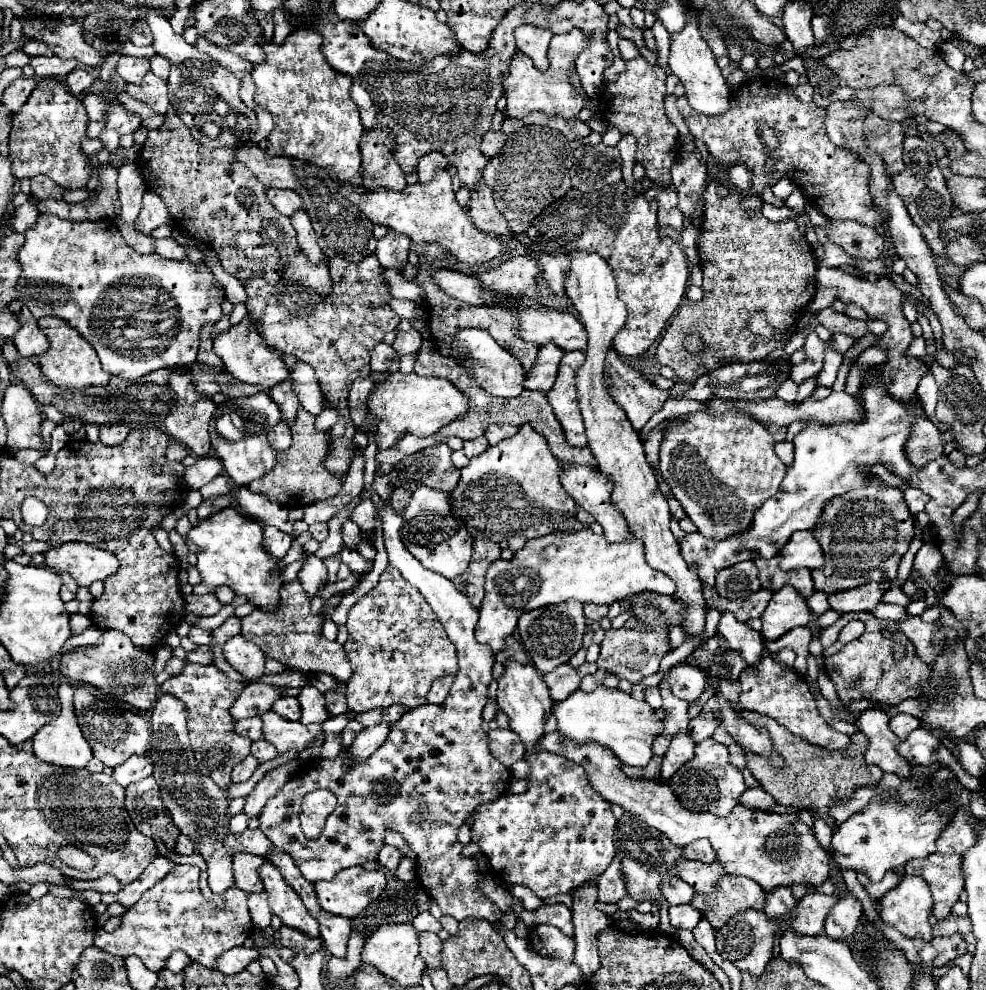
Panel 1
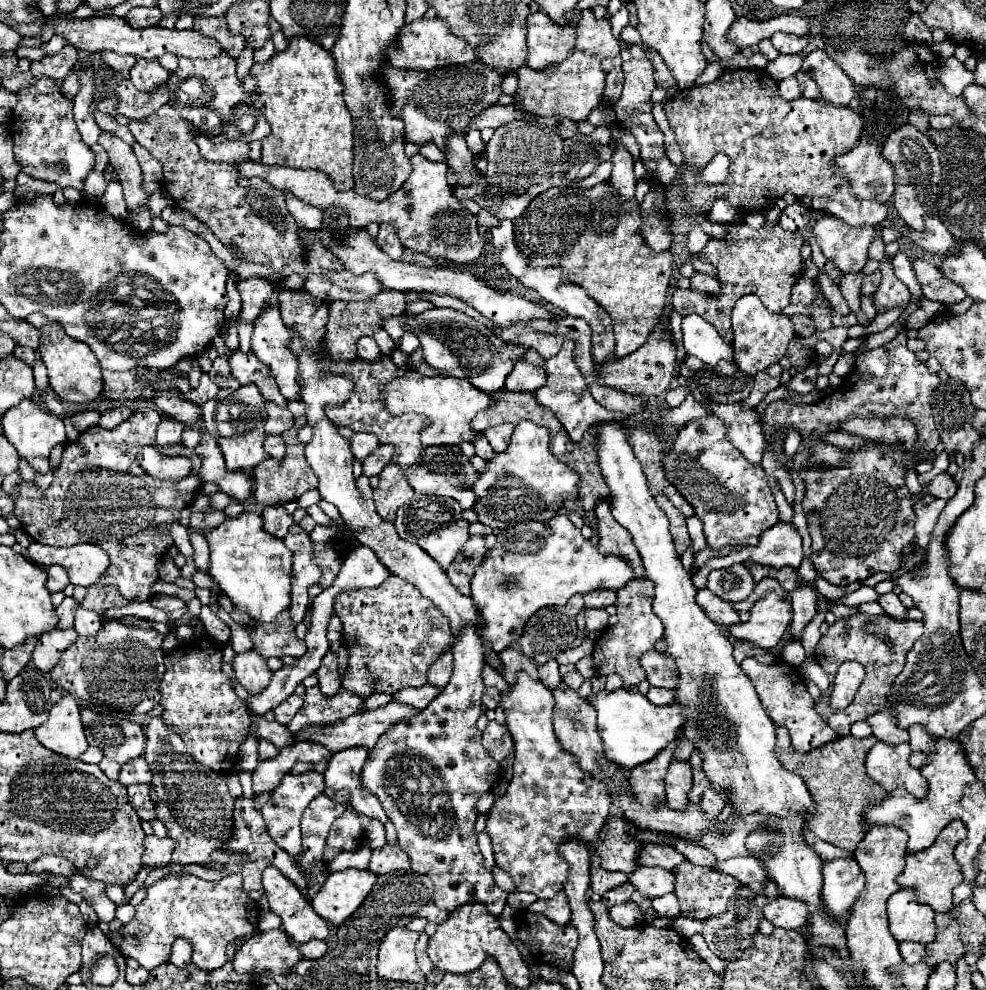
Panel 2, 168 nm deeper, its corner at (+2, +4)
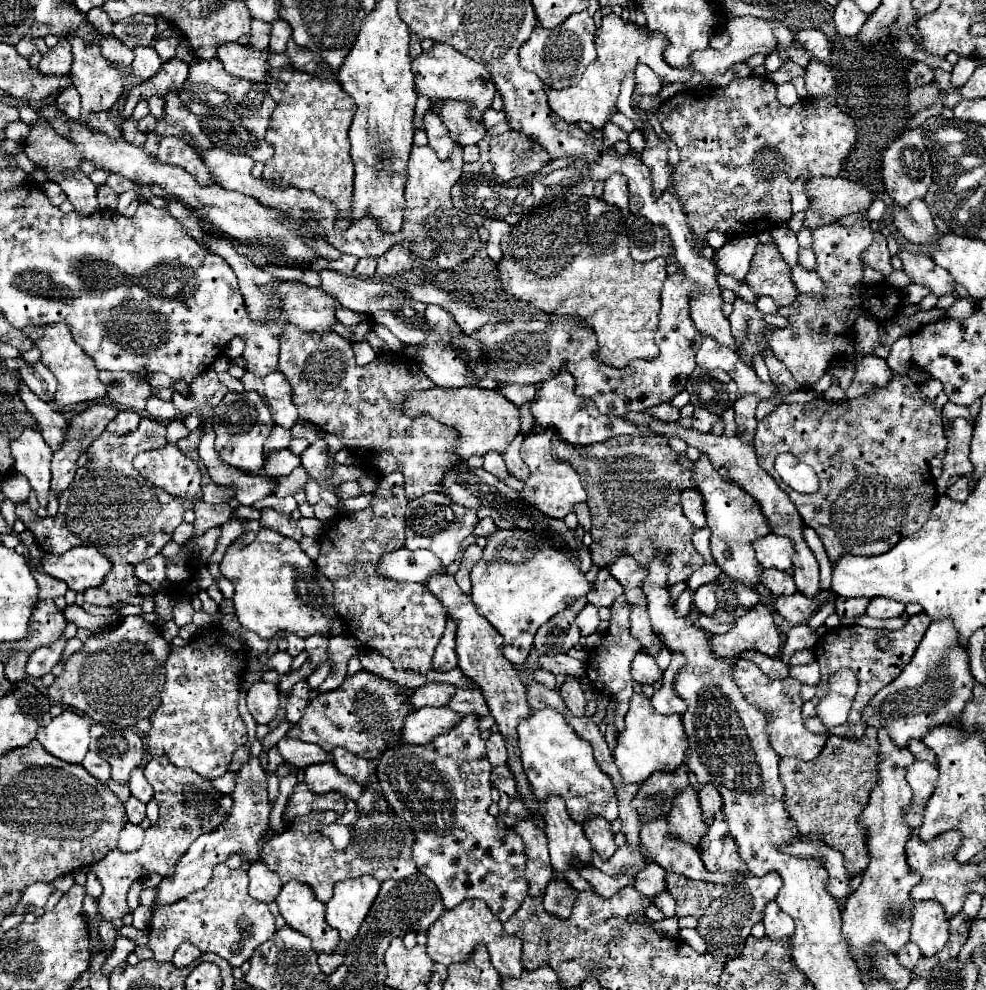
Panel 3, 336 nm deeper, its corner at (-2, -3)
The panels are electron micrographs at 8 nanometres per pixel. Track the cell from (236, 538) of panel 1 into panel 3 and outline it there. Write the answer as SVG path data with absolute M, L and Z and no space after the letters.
M261 529L257 539L249 545L243 545L241 541L235 541L229 545L223 561L221 561L221 573L233 581L235 595L235 615L243 629L257 633L263 639L273 639L279 631L295 633L297 637L311 637L311 635L329 635L331 633L331 619L337 615L333 605L333 585L323 575L317 577L317 567L313 561L301 551L297 541L279 537L271 529Z

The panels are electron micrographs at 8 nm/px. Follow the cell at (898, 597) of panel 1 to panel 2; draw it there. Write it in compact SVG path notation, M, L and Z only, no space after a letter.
M861 586L857 592L845 596L839 600L839 604L847 604L847 606L859 606L859 604L865 604L865 602L877 602L879 594L875 592L875 588L871 586Z

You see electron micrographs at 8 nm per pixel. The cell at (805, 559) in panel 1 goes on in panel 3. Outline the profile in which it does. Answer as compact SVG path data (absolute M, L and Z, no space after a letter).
M769 533L765 537L759 537L757 541L753 541L753 549L757 555L757 561L765 567L765 569L781 569L791 573L793 571L793 545L787 537L779 537L775 533Z

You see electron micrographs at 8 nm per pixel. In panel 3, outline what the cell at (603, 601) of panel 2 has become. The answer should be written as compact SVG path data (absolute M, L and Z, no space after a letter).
M599 569L597 573L597 579L595 579L595 587L593 587L593 593L587 595L587 601L591 605L595 605L597 609L599 607L611 607L613 601L617 597L623 595L623 587L621 583L615 581L615 577L611 577L607 573L607 569Z

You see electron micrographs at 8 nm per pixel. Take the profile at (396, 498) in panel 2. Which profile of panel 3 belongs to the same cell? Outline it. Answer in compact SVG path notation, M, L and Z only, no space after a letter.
M389 473L379 479L369 507L363 511L341 513L325 523L319 533L319 557L315 559L335 587L335 609L343 619L345 633L355 637L361 647L373 649L393 661L395 667L403 667L415 673L427 673L435 647L443 635L447 613L441 601L425 589L421 583L385 581L377 573L377 564L384 554L405 545L405 497L403 475Z

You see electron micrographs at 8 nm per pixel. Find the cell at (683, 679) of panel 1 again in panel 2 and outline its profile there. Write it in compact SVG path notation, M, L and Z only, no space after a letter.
M647 652L641 656L641 666L647 672L647 680L651 686L675 690L677 688L677 672L675 662L669 658L669 654L661 652Z

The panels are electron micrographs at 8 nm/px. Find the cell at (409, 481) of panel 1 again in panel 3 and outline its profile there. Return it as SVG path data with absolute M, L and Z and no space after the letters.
M461 461L461 465L455 465L453 469L449 469L445 473L445 487L447 487L447 495L469 509L477 511L477 517L491 517L495 521L495 525L499 529L523 529L523 531L535 531L539 533L543 539L549 539L549 543L553 545L553 549L557 551L565 551L565 553L573 553L579 561L581 561L581 571L587 573L593 565L591 561L591 551L589 547L583 545L583 541L575 535L575 531L567 529L567 525L563 523L563 519L553 519L553 517L545 517L541 513L537 513L537 509L529 509L529 505L525 505L525 501L521 501L521 495L517 491L513 491L511 487L507 487L505 483L499 483L497 477L493 477L491 473L487 473L485 469L471 469L465 461Z

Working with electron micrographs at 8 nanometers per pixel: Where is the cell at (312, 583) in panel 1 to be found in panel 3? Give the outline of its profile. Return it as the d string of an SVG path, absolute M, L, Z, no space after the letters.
M289 633L289 635L287 635L287 645L289 645L289 647L287 647L287 653L289 653L291 657L297 657L297 655L303 651L303 647L305 647L305 639Z

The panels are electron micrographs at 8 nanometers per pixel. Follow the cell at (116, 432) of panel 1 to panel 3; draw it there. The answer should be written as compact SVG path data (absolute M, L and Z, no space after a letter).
M119 411L117 417L107 425L109 433L117 433L117 435L125 435L131 433L133 429L137 429L139 425L139 415L135 411Z

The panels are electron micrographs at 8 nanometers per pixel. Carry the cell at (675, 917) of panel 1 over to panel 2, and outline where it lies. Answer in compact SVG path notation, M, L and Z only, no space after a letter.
M665 894L661 898L655 898L653 900L653 908L659 916L669 916L669 918L675 918L681 914L679 910L679 902L677 902L677 896L675 894Z

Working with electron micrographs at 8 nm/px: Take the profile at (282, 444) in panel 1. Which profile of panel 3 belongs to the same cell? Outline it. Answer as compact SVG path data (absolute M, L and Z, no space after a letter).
M281 449L269 455L269 459L265 461L265 473L269 477L281 477L281 475L289 475L297 465L301 465L299 455L291 453L289 449Z

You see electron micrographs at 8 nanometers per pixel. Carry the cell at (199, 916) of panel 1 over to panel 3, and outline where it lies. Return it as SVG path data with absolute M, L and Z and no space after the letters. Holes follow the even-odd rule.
M221 863L215 867L213 877L209 879L205 889L195 891L173 905L157 907L153 927L149 931L151 935L149 947L153 949L155 959L171 961L179 943L189 941L195 947L199 947L203 953L209 951L217 953L219 957L227 959L231 967L241 967L253 955L253 951L275 933L275 917L271 915L265 903L249 897L247 885L249 885L249 877L245 869L229 869L225 863ZM237 919L247 919L251 923L249 937L241 937ZM235 945L239 945L239 951L235 949Z

